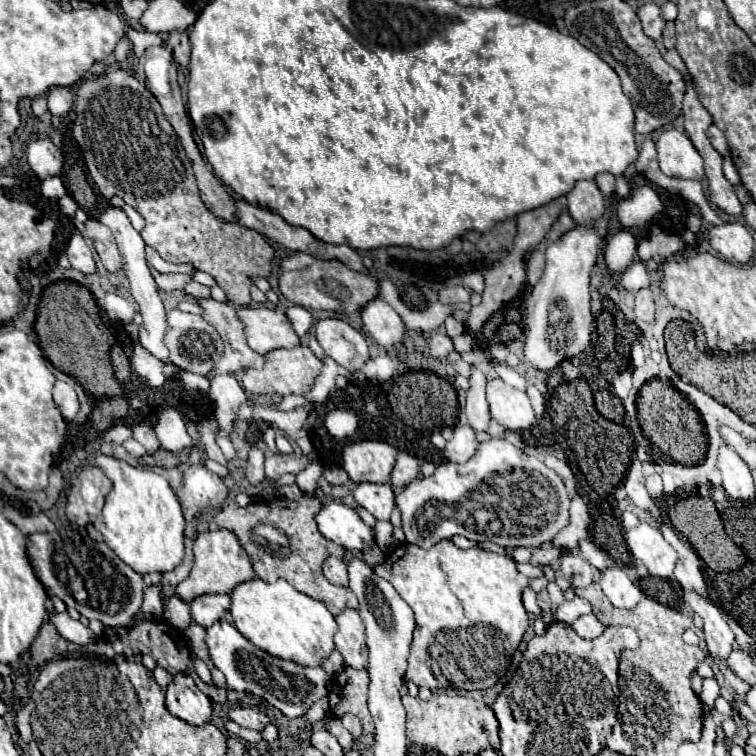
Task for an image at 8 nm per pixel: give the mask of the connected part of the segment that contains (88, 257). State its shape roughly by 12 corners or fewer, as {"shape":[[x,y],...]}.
{"shape":[[80,232],[72,234],[66,248],[72,268],[96,272],[92,250]]}

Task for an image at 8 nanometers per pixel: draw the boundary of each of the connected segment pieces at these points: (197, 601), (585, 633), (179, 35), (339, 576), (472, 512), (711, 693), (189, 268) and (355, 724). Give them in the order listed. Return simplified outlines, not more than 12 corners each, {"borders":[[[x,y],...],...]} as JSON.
{"borders":[[[228,594],[190,602],[192,620],[212,626],[230,608]],[[594,614],[570,624],[582,638],[598,638],[606,626]],[[186,30],[168,34],[174,60],[186,68],[190,62],[190,40]],[[330,556],[322,568],[336,586],[348,586],[344,560]],[[508,440],[396,494],[406,542],[534,548],[566,526],[560,476]],[[714,678],[702,680],[702,702],[708,704],[710,712],[714,700],[720,694]],[[152,246],[146,260],[160,273],[192,274],[191,264],[170,264]],[[344,714],[342,724],[354,738],[362,736],[362,724],[354,714]]]}

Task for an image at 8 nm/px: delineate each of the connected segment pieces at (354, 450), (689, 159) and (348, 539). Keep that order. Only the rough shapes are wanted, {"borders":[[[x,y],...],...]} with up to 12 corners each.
{"borders":[[[352,442],[342,468],[352,482],[390,480],[398,450]],[[674,128],[656,140],[666,176],[704,180],[702,158]],[[338,500],[316,516],[318,530],[344,550],[366,552],[374,528]]]}

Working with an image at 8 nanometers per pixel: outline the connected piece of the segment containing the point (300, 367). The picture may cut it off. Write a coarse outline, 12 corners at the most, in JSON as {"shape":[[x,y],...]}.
{"shape":[[308,346],[242,370],[248,396],[306,394],[322,372]]}

